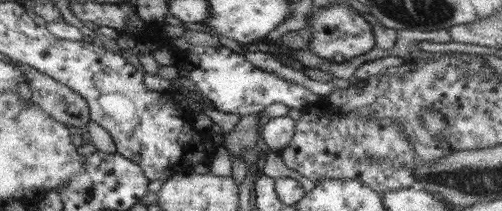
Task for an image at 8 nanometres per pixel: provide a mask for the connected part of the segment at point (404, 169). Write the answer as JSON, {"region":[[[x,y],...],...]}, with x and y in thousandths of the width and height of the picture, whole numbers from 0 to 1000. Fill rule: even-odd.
{"region":[[[649,474],[614,493],[600,517],[600,550],[588,573],[588,626],[570,701],[554,716],[574,801],[594,810],[602,839],[629,863],[641,848],[709,848],[745,891],[757,919],[789,896],[837,896],[833,848],[825,834],[825,744],[821,673],[813,664],[805,597],[777,559],[737,559],[715,540],[677,540],[649,502]]]}

